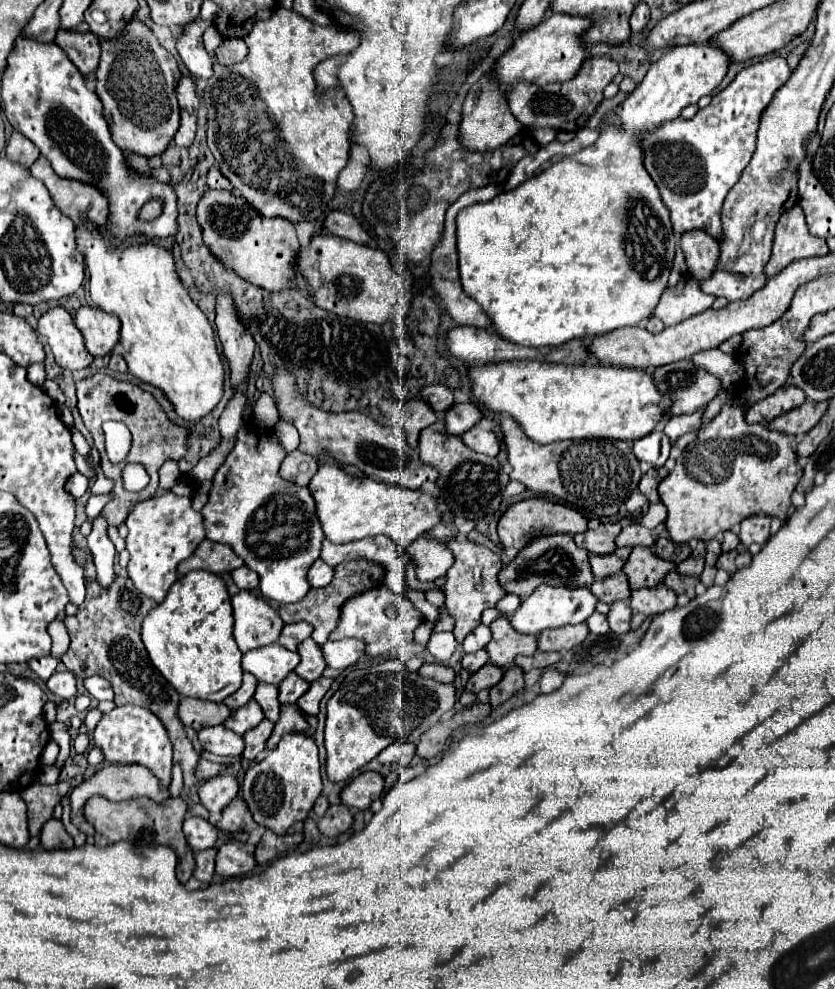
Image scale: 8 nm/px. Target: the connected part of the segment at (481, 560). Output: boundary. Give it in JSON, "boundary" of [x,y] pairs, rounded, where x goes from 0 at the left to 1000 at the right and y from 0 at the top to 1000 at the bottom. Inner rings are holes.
{"boundary":[[[538,546],[535,554],[543,558],[545,570],[538,576],[535,590],[531,595],[533,597],[533,613],[540,619],[540,623],[545,625],[543,641],[547,645],[547,649],[554,649],[554,645],[576,631],[576,619],[581,615],[590,615],[595,611],[595,607],[600,607],[605,603],[605,597],[595,588],[595,578],[602,574],[602,568],[583,552],[576,552],[576,550],[562,548],[562,546],[554,546],[554,548]]]}

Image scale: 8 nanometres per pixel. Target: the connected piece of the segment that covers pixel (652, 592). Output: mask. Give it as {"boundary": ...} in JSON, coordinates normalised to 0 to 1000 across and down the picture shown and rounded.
{"boundary":[[[789,590],[784,595],[765,595],[756,599],[753,605],[756,637],[763,637],[772,625],[808,615],[808,611],[811,611],[811,601],[796,590]]]}

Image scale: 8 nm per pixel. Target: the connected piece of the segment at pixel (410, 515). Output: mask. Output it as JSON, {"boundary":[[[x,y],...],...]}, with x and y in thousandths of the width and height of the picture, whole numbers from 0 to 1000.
{"boundary":[[[384,469],[370,493],[380,508],[380,520],[387,528],[387,538],[396,548],[411,550],[440,542],[461,540],[474,551],[487,554],[495,546],[528,528],[521,502],[504,495],[480,493],[475,489],[449,487],[440,481],[420,481],[404,469]]]}

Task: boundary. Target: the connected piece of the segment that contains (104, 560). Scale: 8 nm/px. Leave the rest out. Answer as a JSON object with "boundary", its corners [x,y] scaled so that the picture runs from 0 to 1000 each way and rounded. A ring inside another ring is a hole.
{"boundary":[[[116,522],[111,528],[111,536],[104,542],[104,552],[111,560],[111,568],[116,574],[116,590],[131,595],[140,584],[135,570],[138,570],[138,552],[128,544],[128,528],[123,522]]]}

